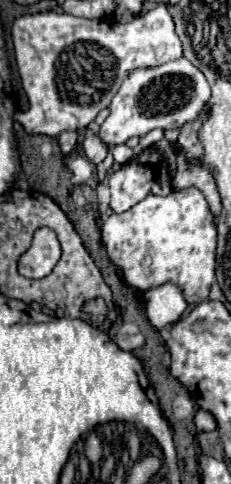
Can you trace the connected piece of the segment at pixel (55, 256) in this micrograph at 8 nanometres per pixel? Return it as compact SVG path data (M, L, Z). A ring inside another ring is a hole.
M42 227L34 233L32 247L22 255L22 259L18 263L18 271L24 277L32 277L32 279L46 277L58 263L60 255L62 255L62 251L60 251L56 233L52 229Z

